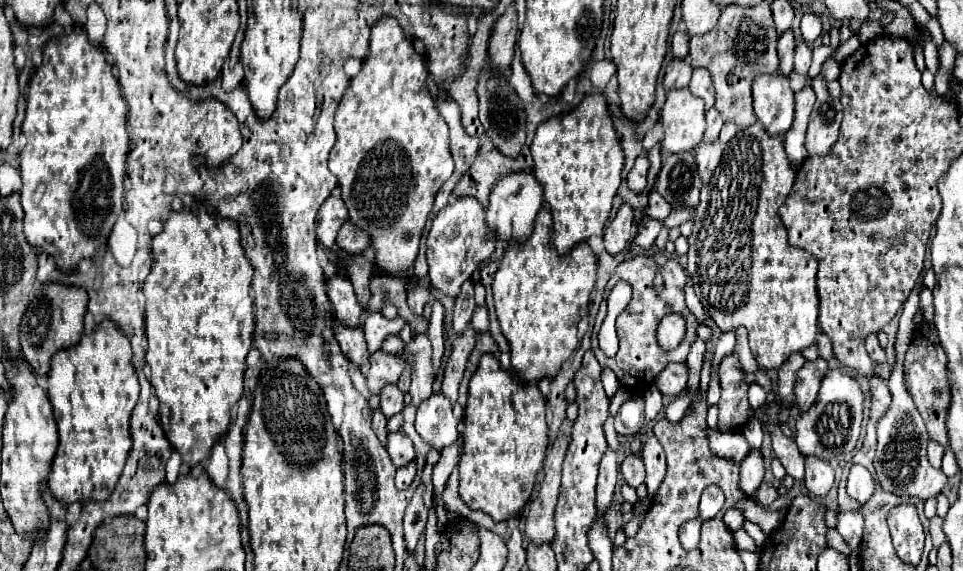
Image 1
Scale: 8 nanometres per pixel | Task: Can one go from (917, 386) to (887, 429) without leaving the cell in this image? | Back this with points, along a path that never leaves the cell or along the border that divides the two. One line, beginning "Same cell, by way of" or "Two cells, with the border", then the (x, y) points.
Two cells, with the border (904, 378), (905, 387), (914, 399), (931, 439)

